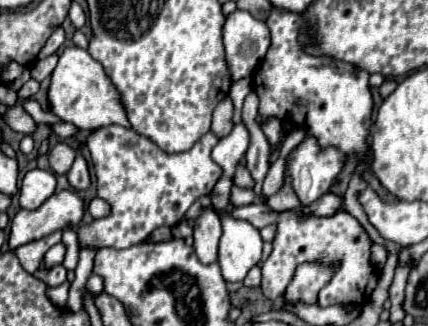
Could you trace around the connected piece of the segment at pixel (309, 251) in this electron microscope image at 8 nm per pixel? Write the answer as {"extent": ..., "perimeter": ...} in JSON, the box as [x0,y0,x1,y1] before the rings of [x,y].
{"extent":[229,205,377,307],"perimeter":[[[245,205],[245,207],[233,207],[229,213],[233,219],[249,221],[251,225],[269,225],[277,223],[277,237],[273,241],[273,253],[263,263],[263,281],[261,291],[267,299],[277,299],[285,293],[295,267],[305,261],[321,261],[321,263],[341,263],[339,271],[327,283],[319,293],[321,307],[333,305],[333,303],[365,303],[365,297],[371,295],[373,287],[377,285],[377,273],[373,265],[369,263],[369,245],[371,239],[365,233],[365,229],[357,223],[355,217],[351,217],[347,211],[337,211],[333,217],[315,217],[307,215],[305,219],[299,219],[293,211],[275,213],[267,205]]]}

